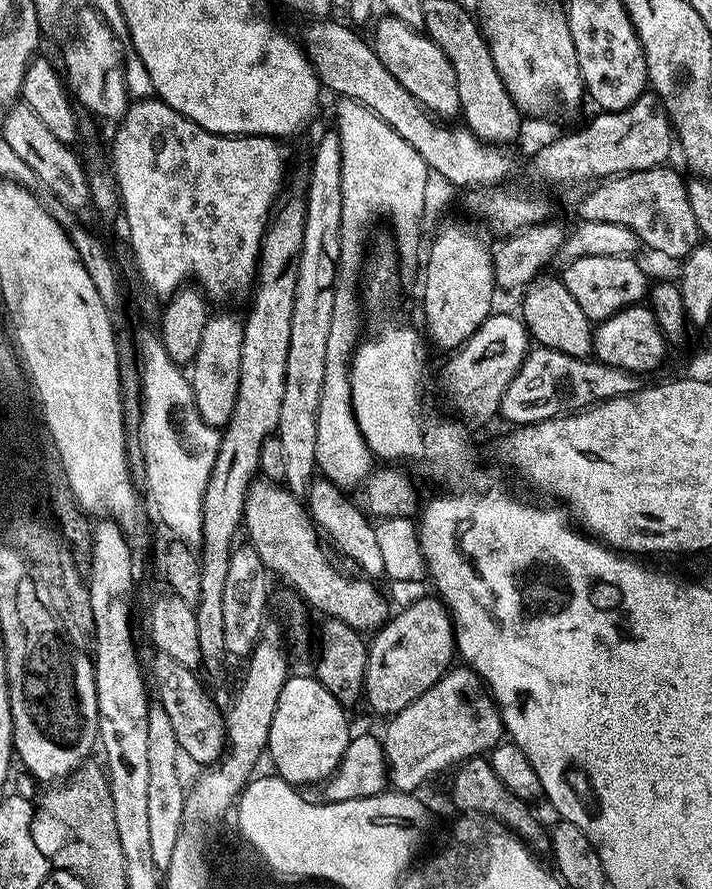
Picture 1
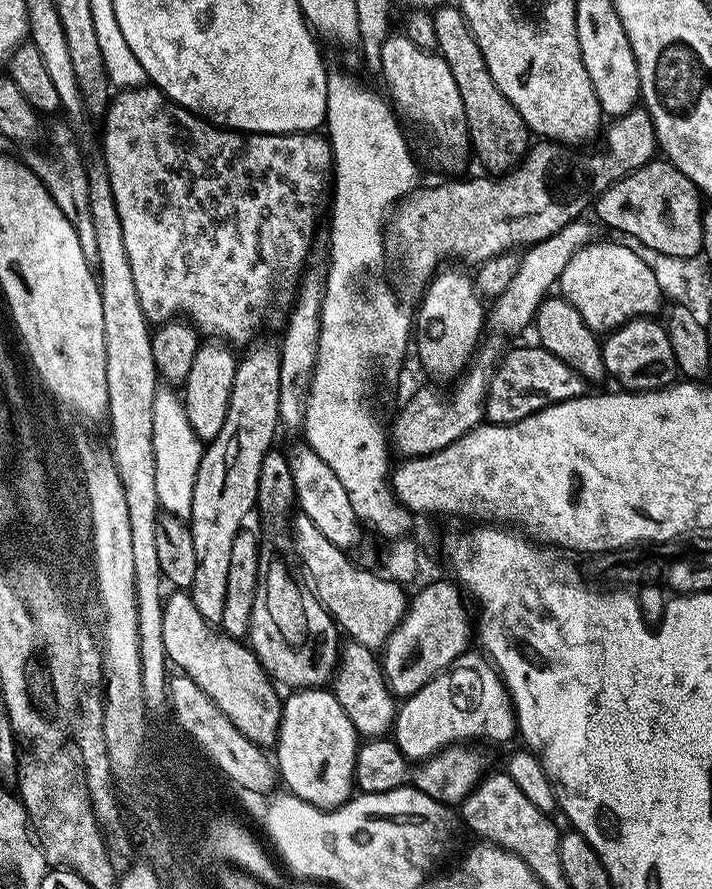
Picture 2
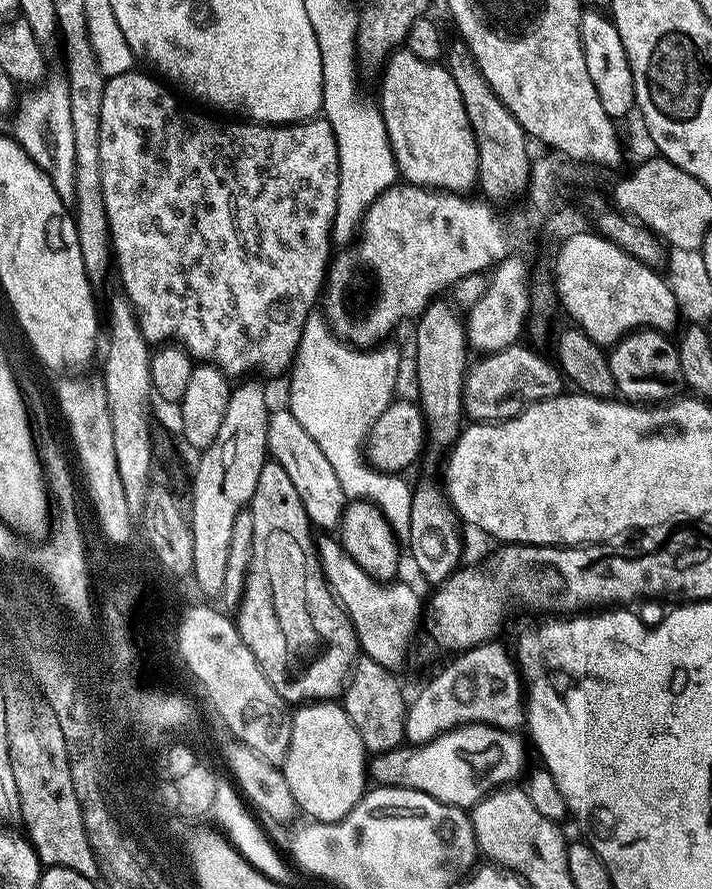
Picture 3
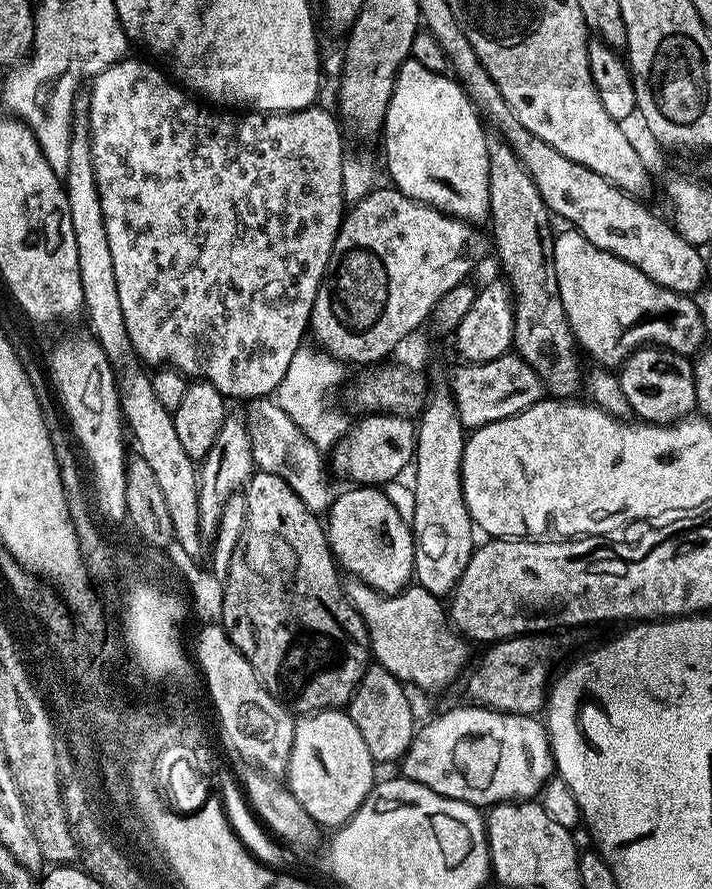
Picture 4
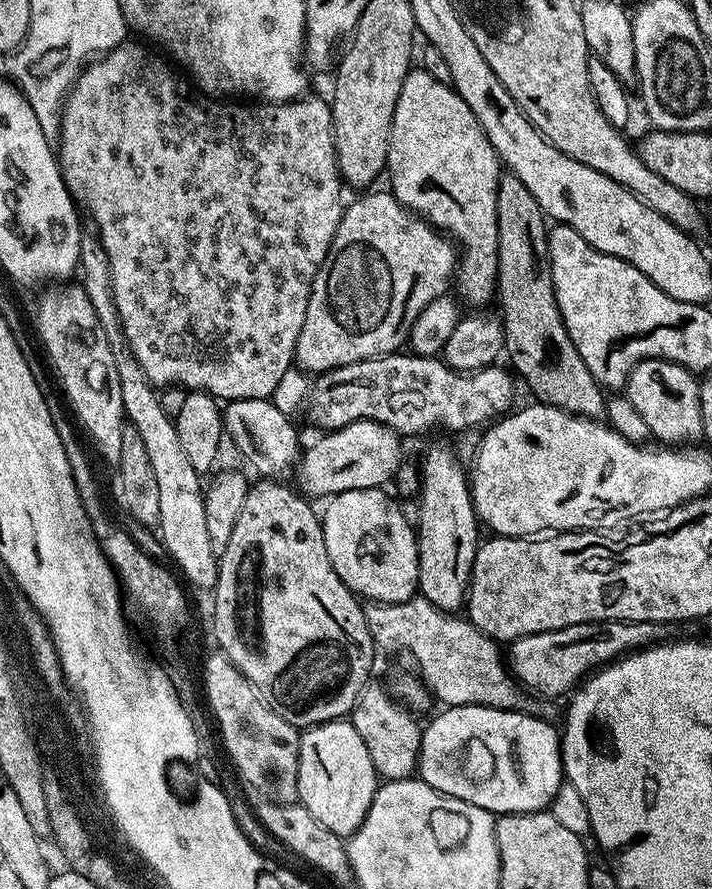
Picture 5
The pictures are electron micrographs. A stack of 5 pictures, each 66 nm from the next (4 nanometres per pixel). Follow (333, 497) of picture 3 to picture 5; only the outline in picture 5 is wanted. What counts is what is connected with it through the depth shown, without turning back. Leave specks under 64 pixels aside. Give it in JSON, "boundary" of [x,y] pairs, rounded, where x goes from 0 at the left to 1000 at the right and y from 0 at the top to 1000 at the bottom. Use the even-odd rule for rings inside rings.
{"boundary":[[[337,449],[322,451],[312,463],[315,470],[316,489],[326,495],[336,508],[348,517],[350,522],[371,538],[390,538],[396,531],[410,528],[417,523],[424,508],[424,501],[419,493],[419,486],[410,477],[412,471],[404,469],[382,452],[375,449]]]}

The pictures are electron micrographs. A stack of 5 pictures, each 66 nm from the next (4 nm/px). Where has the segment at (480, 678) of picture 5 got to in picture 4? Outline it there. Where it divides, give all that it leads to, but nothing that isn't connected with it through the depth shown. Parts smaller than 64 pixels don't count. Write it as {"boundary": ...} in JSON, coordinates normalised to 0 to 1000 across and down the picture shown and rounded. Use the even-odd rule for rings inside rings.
{"boundary":[[[499,650],[485,651],[480,660],[514,704],[521,741],[548,754],[563,769],[580,769],[596,778],[618,778],[653,759],[660,724],[635,705],[619,672],[588,659],[545,669]]]}

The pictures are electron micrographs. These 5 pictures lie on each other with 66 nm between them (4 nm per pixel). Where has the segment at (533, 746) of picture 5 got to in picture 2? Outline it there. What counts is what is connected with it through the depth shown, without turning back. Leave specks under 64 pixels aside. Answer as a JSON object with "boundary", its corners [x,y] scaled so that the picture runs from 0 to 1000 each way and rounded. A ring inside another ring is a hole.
{"boundary":[[[517,830],[500,843],[497,882],[507,892],[541,891],[577,883],[604,898],[631,907],[640,907],[667,889],[687,867],[685,850],[674,841],[678,840],[664,839],[662,836],[633,837],[631,841],[622,841],[619,846],[612,846],[580,862],[573,852],[562,847],[562,840],[558,839],[555,831]]]}

